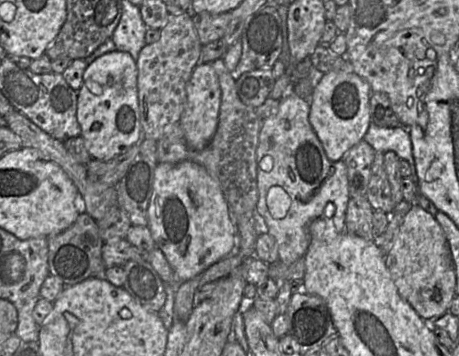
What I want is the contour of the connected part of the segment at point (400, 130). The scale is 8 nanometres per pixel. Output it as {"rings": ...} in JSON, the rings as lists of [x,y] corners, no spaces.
{"rings":[[[370,124],[363,140],[369,143],[375,152],[393,151],[399,159],[408,161],[412,171],[411,178],[418,182],[410,133],[406,129],[402,126],[380,128]]]}

